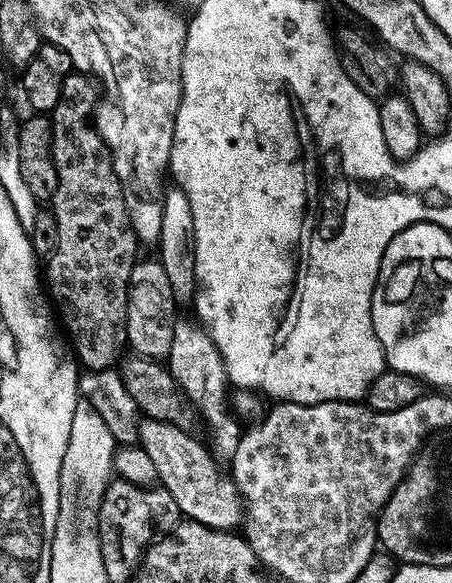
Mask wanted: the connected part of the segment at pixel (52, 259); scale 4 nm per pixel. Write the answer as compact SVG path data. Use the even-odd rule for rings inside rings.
M73 72L62 80L62 96L58 96L58 104L50 111L52 159L58 172L58 188L50 211L57 222L57 240L46 262L46 286L63 329L66 334L68 329L69 336L76 341L74 354L85 371L109 369L121 355L120 349L125 349L126 342L121 336L127 332L127 286L131 268L138 261L136 234L132 231L120 181L112 167L112 154L94 125L97 101L97 83L83 72Z

